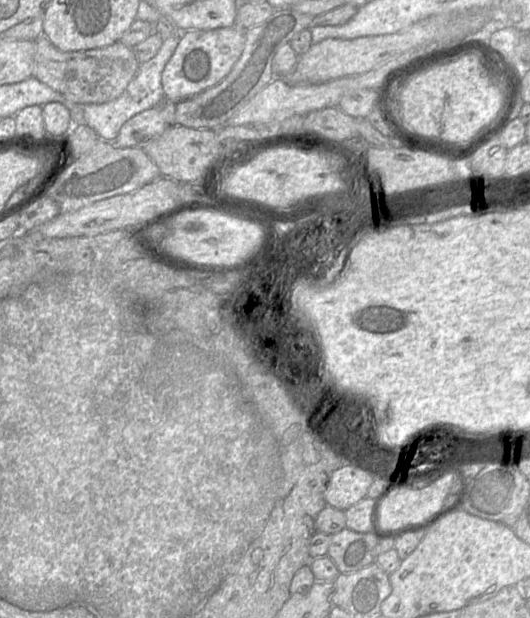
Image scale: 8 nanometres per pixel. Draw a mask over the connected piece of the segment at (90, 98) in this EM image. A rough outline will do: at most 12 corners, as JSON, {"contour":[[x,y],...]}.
{"contour":[[35,40],[33,77],[74,103],[119,97],[139,66],[119,41]]}

